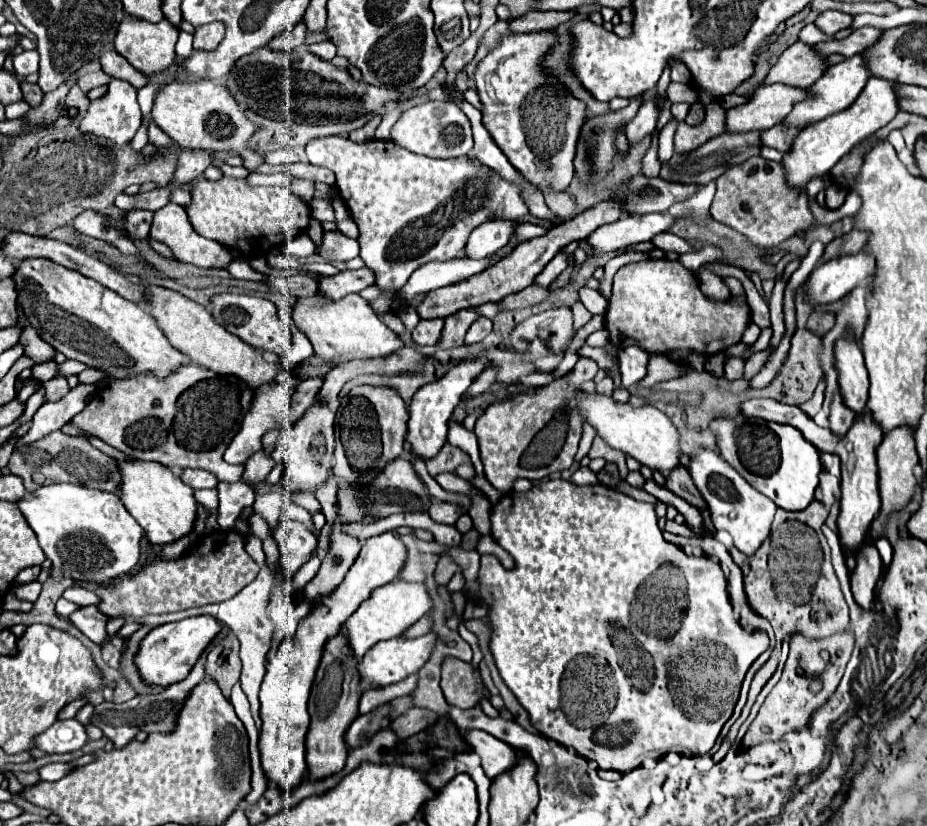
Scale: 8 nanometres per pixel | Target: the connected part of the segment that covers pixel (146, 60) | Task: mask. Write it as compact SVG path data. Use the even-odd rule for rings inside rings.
M126 16L118 28L114 50L124 56L136 70L140 70L146 76L154 76L158 72L164 72L174 62L174 44L178 40L178 30L168 22L162 20L158 24L150 24L144 20L134 20Z

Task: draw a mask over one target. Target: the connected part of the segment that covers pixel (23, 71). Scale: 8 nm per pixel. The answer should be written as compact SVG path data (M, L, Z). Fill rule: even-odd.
M24 50L22 54L14 56L14 70L24 78L32 72L38 72L38 52L36 50Z

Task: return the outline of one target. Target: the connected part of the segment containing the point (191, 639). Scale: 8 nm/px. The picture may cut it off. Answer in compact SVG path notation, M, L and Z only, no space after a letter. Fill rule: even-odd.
M194 616L184 618L178 622L170 622L164 626L154 628L140 644L140 650L136 654L136 666L148 684L156 686L170 686L180 680L184 680L190 670L194 668L196 660L202 656L202 652L210 646L210 642L220 634L222 624L214 616Z

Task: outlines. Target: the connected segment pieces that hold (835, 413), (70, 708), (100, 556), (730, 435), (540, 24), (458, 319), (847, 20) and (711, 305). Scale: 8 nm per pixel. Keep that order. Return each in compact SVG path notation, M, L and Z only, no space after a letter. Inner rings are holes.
M838 392L834 402L832 402L832 410L830 410L830 428L832 428L832 432L834 434L836 432L838 434L846 434L848 428L852 426L852 422L854 422L854 416L856 414L848 412L848 408L842 404L842 396Z
M80 698L80 700L76 700L76 702L72 702L72 704L68 704L60 714L58 714L58 718L60 720L68 720L68 718L74 718L76 714L78 714L78 710L82 708L82 706L86 706L88 704L88 700L84 700L84 698Z
M52 484L52 486L42 486L32 496L20 500L18 508L24 514L24 518L28 520L28 524L32 526L32 530L36 532L46 558L52 560L52 566L56 570L64 572L72 580L104 584L104 582L118 578L120 574L128 574L140 560L144 530L128 514L120 496L114 492L90 490L80 484Z
M716 418L712 420L712 432L718 438L720 456L756 490L768 496L782 510L804 510L814 500L814 490L818 486L818 476L822 470L818 450L800 434L800 430L786 424L756 422L744 420L744 426L738 426L744 418L736 420Z
M528 12L522 18L516 18L510 22L510 28L514 32L540 32L540 30L552 30L558 24L570 20L576 12Z
M460 310L448 318L444 318L444 332L438 340L438 348L456 348L464 344L464 334L470 328L470 324L478 318L478 314L474 310Z
M826 10L816 18L816 26L828 36L834 36L842 28L852 28L852 22L854 22L852 14L838 12L838 10Z
M644 260L620 268L614 276L612 296L606 308L606 330L618 350L634 344L648 354L670 354L688 350L696 354L718 354L738 344L752 322L750 306L738 296L710 300L702 294L698 278L678 260Z

